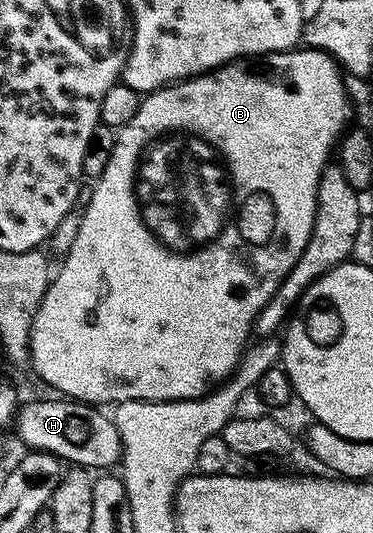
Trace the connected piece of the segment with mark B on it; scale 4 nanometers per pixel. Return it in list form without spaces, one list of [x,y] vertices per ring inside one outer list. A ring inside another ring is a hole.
[[[301,51],[275,52],[271,56],[263,56],[252,62],[234,62],[217,69],[216,72],[207,72],[203,76],[183,80],[180,84],[170,84],[169,87],[161,88],[158,92],[148,93],[142,99],[139,114],[135,114],[135,118],[127,127],[116,133],[114,152],[101,178],[96,181],[97,189],[89,200],[89,209],[83,212],[79,236],[75,244],[71,246],[68,256],[64,257],[62,264],[65,265],[62,266],[61,273],[58,276],[56,273],[52,277],[47,294],[35,314],[35,322],[31,330],[29,339],[31,368],[37,371],[43,383],[50,384],[57,391],[54,393],[90,406],[106,406],[105,404],[116,406],[136,400],[149,400],[153,404],[166,404],[176,400],[200,400],[202,396],[209,395],[211,390],[224,384],[241,367],[241,357],[250,347],[249,335],[251,337],[254,335],[258,314],[269,305],[275,290],[279,290],[287,274],[291,274],[295,262],[303,258],[303,250],[307,250],[311,242],[311,234],[317,217],[317,195],[321,175],[334,159],[335,149],[350,127],[349,115],[353,112],[352,106],[349,105],[349,92],[345,89],[344,78],[346,77],[343,75],[341,65],[326,52]],[[191,134],[211,142],[213,158],[220,157],[223,161],[227,176],[229,172],[229,180],[233,183],[228,189],[229,198],[233,204],[221,206],[223,188],[215,188],[217,202],[213,202],[213,208],[209,208],[209,215],[206,217],[208,225],[216,230],[214,240],[195,242],[186,246],[184,250],[177,250],[179,242],[167,240],[167,234],[171,230],[161,230],[157,228],[157,224],[165,222],[171,226],[180,221],[183,207],[183,201],[181,201],[183,174],[175,174],[176,180],[147,180],[147,182],[133,180],[133,174],[135,174],[135,162],[137,162],[139,150],[149,138],[169,138],[171,142],[179,142],[180,137],[191,136]],[[231,214],[235,214],[235,218],[231,220],[231,224],[226,224]],[[251,230],[253,230],[253,240],[245,240],[245,232],[251,232]]]

